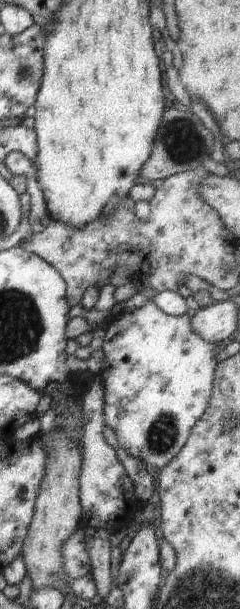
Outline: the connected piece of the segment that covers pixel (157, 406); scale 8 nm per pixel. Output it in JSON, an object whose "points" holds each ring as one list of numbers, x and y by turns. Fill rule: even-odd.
{"points":[[153,302,133,312,125,312,109,319,104,327,104,364,99,376,105,388,105,424,115,432,121,448,129,456,141,460,147,472,155,478,159,470,163,470,173,458,177,458,177,454,189,440,191,428,205,414,213,394,214,370,218,363,215,356,222,349,222,345,203,340,191,328,191,318,183,313,182,309,175,316,171,316,161,312]]}

